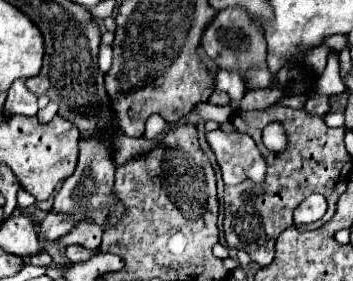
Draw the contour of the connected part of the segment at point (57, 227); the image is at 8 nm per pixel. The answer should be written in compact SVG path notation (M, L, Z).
M50 212L42 224L40 224L40 240L54 240L54 238L60 238L66 234L66 230L72 230L76 224L74 216L64 216L64 214L56 214L56 212Z

